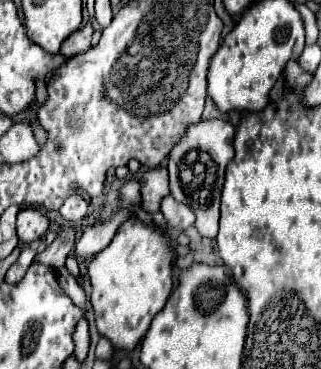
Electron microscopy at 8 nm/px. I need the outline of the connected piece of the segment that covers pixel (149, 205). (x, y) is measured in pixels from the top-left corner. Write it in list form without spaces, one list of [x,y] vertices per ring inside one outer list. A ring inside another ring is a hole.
[[[158,166],[158,168],[152,168],[148,172],[144,172],[140,176],[140,184],[142,184],[142,210],[150,212],[150,214],[156,214],[160,210],[160,202],[166,194],[170,194],[170,188],[168,188],[168,170],[166,166]]]

